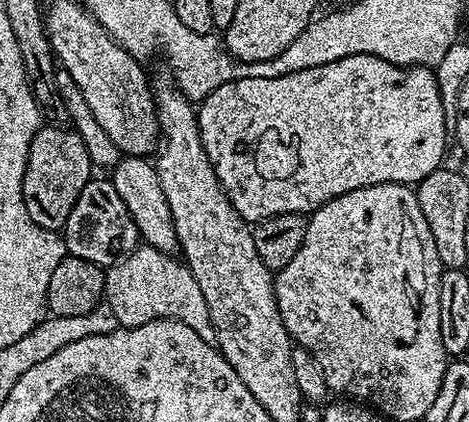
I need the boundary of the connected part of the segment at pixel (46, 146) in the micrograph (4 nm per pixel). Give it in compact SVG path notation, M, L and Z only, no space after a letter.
M41 126L30 142L30 154L26 158L26 174L22 182L22 194L26 202L26 214L46 230L63 229L82 186L93 179L94 169L90 154L86 154L86 142L71 127L48 128Z

